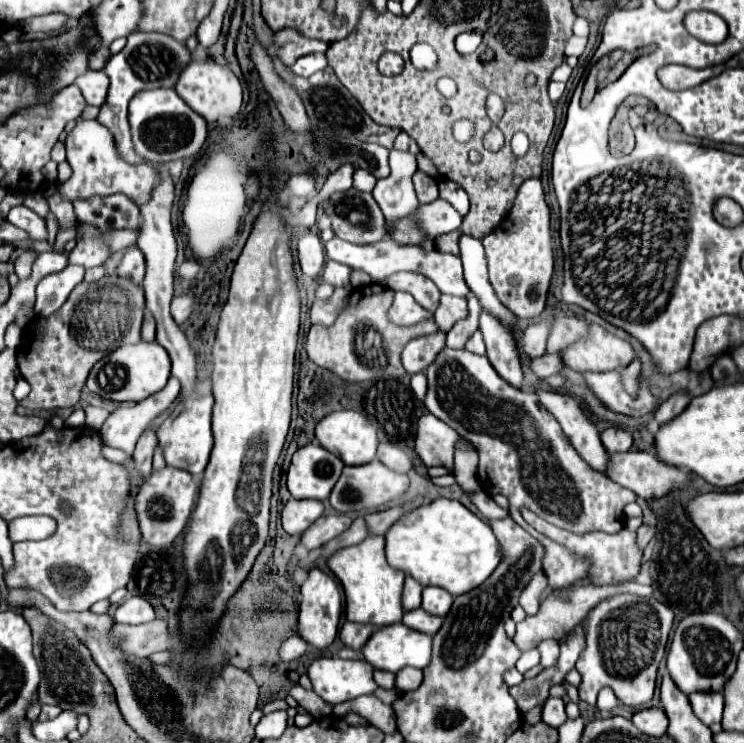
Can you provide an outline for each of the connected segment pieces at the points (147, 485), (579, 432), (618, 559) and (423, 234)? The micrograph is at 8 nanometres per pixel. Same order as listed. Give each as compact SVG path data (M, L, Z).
M166 466L164 470L158 470L156 474L152 474L142 484L138 498L136 498L136 512L138 512L142 538L154 546L170 546L176 540L176 536L182 534L182 530L190 518L196 490L198 490L198 486L194 482L192 474L188 474L184 470Z
M536 388L534 392L538 396L538 402L558 420L570 444L576 448L576 452L594 470L604 472L608 464L608 456L600 442L600 432L596 430L596 424L582 410L580 400L570 394L558 394L558 392L540 390L540 388Z
M522 510L522 516L524 520L534 528L538 530L540 534L548 536L550 540L562 544L566 550L570 550L572 554L576 556L582 556L590 562L590 568L588 568L588 580L594 584L594 586L602 586L602 584L624 584L632 578L638 576L640 572L640 560L642 560L642 552L636 544L636 532L632 532L627 528L624 528L618 538L616 534L602 534L602 532L592 532L592 534L584 534L584 536L578 536L578 534L572 534L568 530L562 530L558 526L552 526L548 522L544 522L540 516L532 514L530 510Z
M436 198L430 204L418 206L420 214L410 214L408 218L392 226L392 240L400 244L420 244L424 238L438 238L440 234L458 230L462 216L444 198Z

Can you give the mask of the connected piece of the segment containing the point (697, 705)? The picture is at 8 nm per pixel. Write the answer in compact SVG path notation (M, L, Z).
M692 694L688 698L690 698L694 714L706 726L722 720L722 708L724 708L724 696L722 694Z

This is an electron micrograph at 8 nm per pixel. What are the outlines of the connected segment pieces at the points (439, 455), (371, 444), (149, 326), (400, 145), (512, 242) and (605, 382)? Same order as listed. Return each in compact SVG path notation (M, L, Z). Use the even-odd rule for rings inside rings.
M422 414L418 418L418 432L416 432L416 454L426 466L454 466L454 452L460 436L456 430L448 428L432 414Z
M340 410L316 424L316 440L344 464L368 464L376 458L374 426L354 410Z
M146 310L144 312L144 324L142 324L142 340L152 342L154 336L156 336L156 322L154 322L152 314Z
M400 132L400 134L396 136L394 148L396 148L396 150L408 150L408 152L412 152L412 154L418 154L418 152L420 152L418 146L416 146L416 142L414 142L406 132Z
M528 178L520 186L512 210L496 230L482 238L482 244L486 248L490 284L500 302L508 306L518 318L540 316L546 306L546 296L554 272L550 208L544 200L540 178Z
M594 372L584 374L588 386L592 392L614 412L630 414L630 416L642 416L656 408L656 398L648 390L648 382L640 378L640 394L638 398L632 398L624 386L620 386L620 372Z

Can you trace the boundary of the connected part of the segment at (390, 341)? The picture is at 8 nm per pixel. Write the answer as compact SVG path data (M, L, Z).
M368 284L356 288L350 298L350 306L336 318L332 326L312 326L308 332L306 350L314 364L326 368L348 382L378 380L382 376L400 378L406 374L400 362L400 350L408 340L426 336L438 330L434 320L420 322L416 326L396 326L388 320L388 308L392 304L394 292L380 284Z

